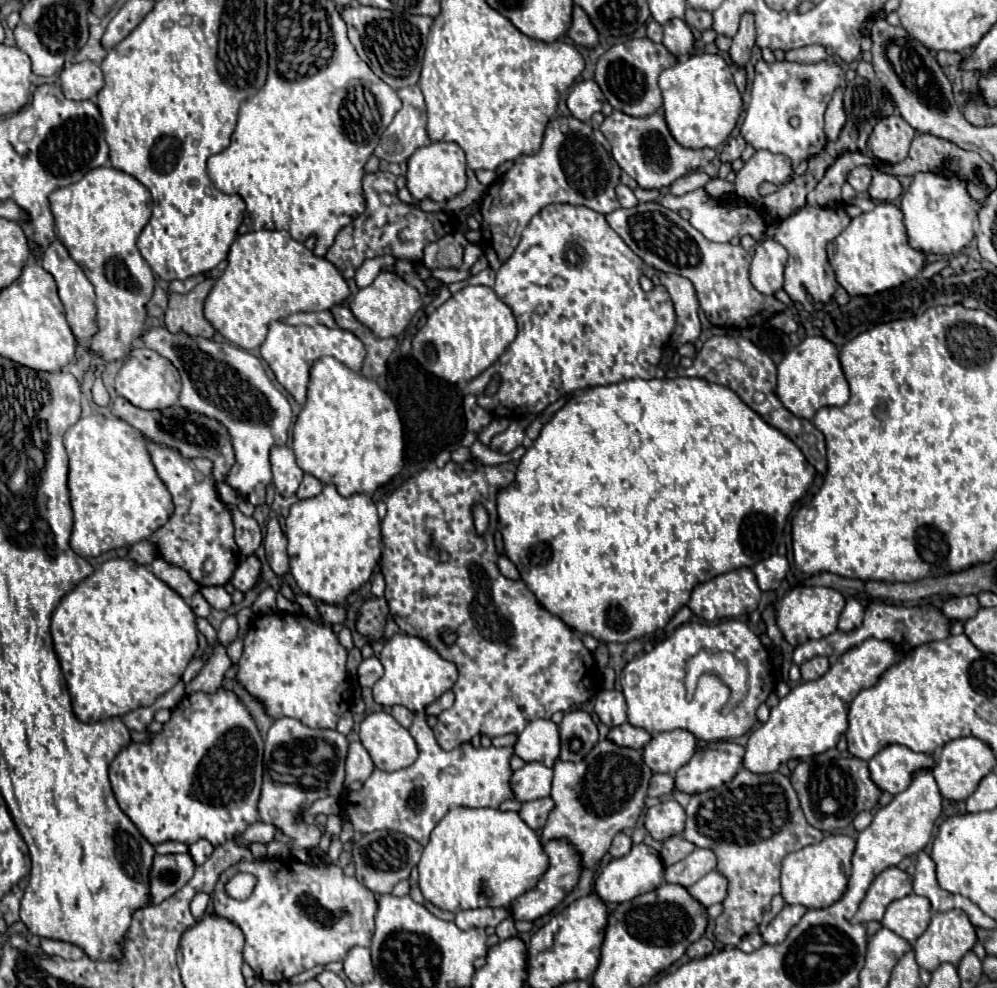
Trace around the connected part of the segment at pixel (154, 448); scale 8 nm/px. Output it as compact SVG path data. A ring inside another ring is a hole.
M146 442L160 480L172 494L174 512L168 522L148 540L160 550L160 556L184 568L200 586L224 586L238 566L238 546L234 542L234 526L230 510L216 500L212 462L206 458L182 458L176 450Z

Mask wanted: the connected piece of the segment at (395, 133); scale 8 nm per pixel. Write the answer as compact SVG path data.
M400 88L398 96L402 100L402 108L384 130L380 144L374 150L374 154L386 162L406 162L416 148L430 144L426 134L426 106L420 88Z

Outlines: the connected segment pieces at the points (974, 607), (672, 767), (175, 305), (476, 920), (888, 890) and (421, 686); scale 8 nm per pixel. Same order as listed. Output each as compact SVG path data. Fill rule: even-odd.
M962 596L962 598L952 598L944 604L942 612L952 618L952 620L968 620L972 618L976 612L978 612L980 604L978 604L978 598L976 596Z
M670 730L652 736L652 740L642 748L642 756L652 772L672 776L690 760L694 750L696 738L688 730Z
M208 278L202 284L198 284L192 292L188 294L170 294L168 310L166 310L166 328L172 334L184 332L188 336L202 336L202 338L212 338L214 328L212 324L204 318L204 302L214 286L214 280Z
M476 908L476 910L458 912L454 922L460 930L470 930L470 928L498 926L508 916L510 916L508 908Z
M898 868L884 870L868 888L866 898L862 900L852 924L866 924L866 922L882 922L886 906L898 898L904 898L912 892L912 880L906 872Z
M396 634L384 642L380 662L384 666L384 676L374 684L372 692L374 702L384 708L400 704L412 712L424 712L424 708L450 690L458 678L458 670L452 662L440 658L424 640L406 634Z

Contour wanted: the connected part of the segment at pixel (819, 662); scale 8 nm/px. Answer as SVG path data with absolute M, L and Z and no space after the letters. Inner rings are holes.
M814 656L810 660L806 660L802 666L800 666L800 672L802 672L802 680L818 680L820 676L826 674L828 670L828 658L824 656Z

